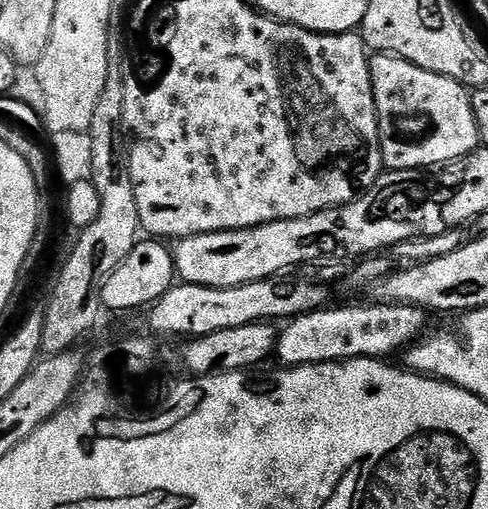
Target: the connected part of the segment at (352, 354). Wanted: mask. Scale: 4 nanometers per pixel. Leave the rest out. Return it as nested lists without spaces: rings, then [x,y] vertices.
[[[369,303],[359,308],[326,306],[316,312],[307,312],[305,316],[293,317],[281,329],[277,359],[282,359],[283,365],[298,368],[302,364],[327,364],[337,360],[390,358],[393,352],[401,353],[427,331],[427,313],[413,304]]]

